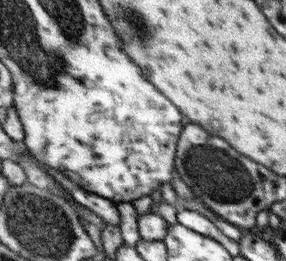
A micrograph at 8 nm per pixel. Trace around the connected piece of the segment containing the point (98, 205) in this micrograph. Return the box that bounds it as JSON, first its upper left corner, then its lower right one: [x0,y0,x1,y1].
[40,163,122,224]

